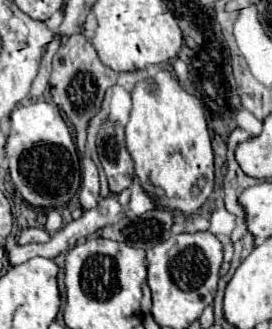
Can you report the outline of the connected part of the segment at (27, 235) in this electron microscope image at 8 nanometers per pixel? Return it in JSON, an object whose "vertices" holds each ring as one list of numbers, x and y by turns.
{"vertices":[[33,226,33,228,25,228,19,236,19,244,29,244,29,242,49,242,51,236,49,232,45,232,45,228]]}

